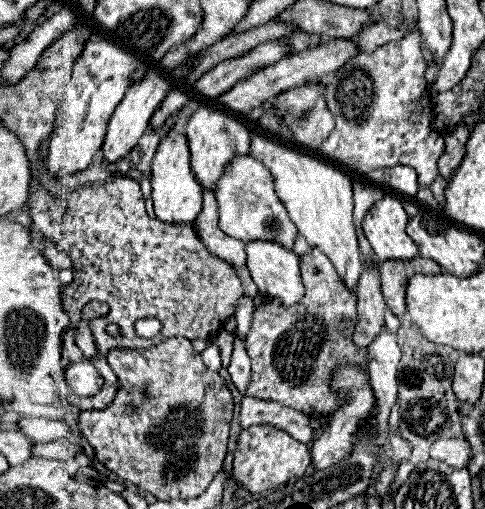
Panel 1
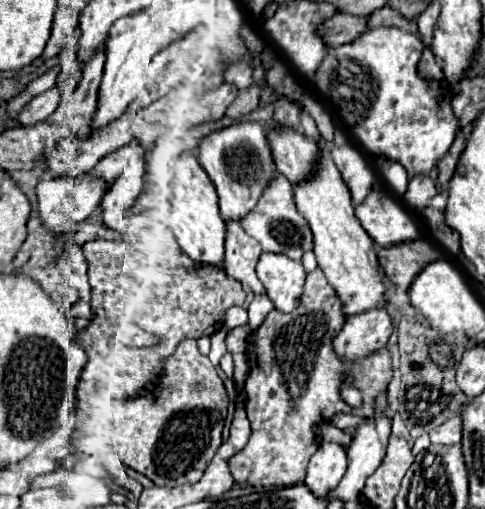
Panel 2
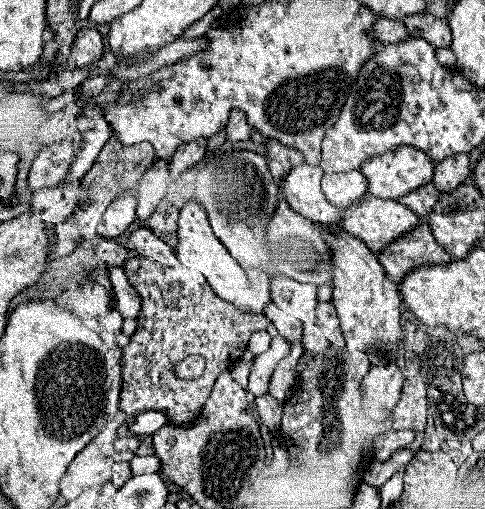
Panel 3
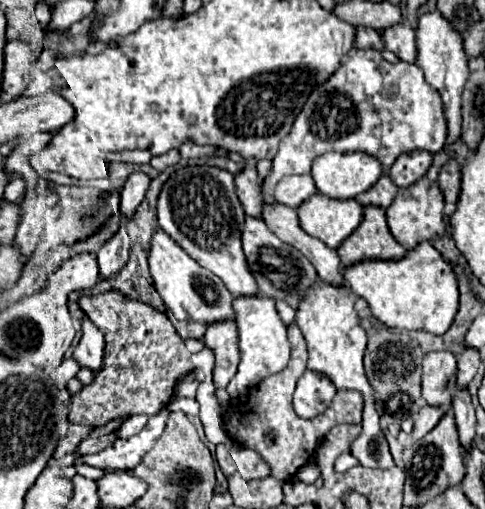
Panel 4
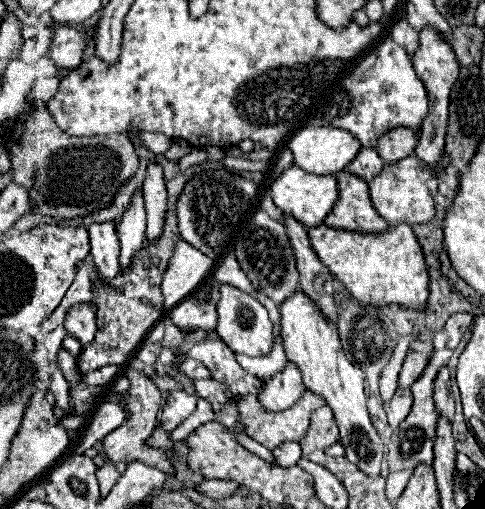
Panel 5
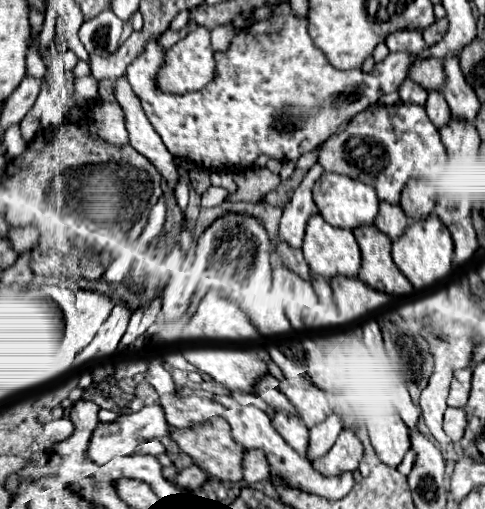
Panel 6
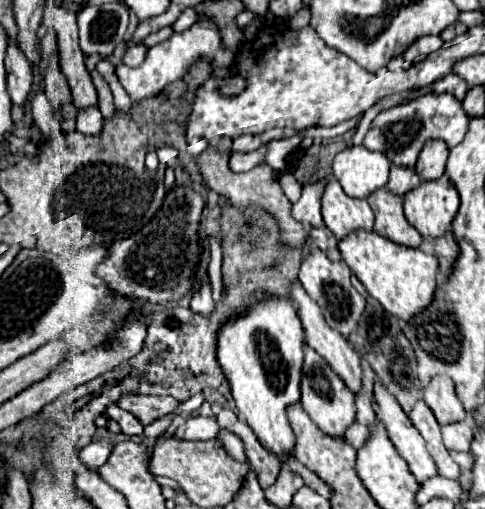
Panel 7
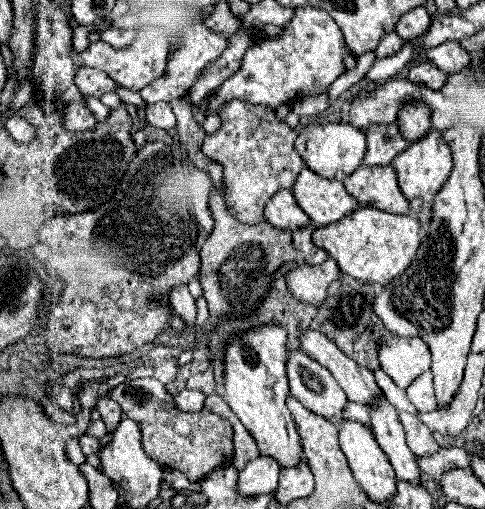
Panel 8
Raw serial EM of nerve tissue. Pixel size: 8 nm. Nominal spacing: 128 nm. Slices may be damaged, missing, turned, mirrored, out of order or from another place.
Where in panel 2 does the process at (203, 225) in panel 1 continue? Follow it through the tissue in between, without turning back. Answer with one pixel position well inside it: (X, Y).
(242, 255)

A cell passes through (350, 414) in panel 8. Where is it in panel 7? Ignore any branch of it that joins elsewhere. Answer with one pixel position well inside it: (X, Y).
(360, 436)

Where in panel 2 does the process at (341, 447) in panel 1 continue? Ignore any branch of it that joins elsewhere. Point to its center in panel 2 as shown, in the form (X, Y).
(328, 465)

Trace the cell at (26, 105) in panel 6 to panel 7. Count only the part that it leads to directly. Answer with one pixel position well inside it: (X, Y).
(19, 70)

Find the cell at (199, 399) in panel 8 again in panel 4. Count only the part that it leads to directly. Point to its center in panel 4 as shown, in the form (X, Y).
(118, 489)

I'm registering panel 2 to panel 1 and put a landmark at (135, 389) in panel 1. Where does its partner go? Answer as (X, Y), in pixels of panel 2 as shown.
(140, 379)

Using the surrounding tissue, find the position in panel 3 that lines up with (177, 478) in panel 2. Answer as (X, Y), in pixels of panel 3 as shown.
(224, 502)

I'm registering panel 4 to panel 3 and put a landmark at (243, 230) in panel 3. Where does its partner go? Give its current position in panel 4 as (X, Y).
(202, 233)

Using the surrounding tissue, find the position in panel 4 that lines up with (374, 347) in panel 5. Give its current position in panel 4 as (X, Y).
(394, 364)

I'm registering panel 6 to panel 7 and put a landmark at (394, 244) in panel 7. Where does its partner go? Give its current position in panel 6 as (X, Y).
(383, 283)

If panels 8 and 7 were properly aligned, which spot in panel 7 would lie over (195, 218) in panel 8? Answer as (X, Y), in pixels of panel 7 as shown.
(222, 239)

